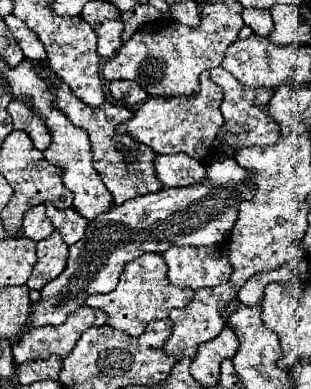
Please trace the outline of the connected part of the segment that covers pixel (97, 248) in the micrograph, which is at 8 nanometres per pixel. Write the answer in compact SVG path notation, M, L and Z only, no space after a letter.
M228 157L226 161L210 163L208 179L200 185L162 189L162 193L150 193L150 195L142 195L138 199L130 199L130 201L126 201L126 205L114 205L110 209L110 213L98 215L94 221L88 223L86 237L70 247L66 269L40 291L42 297L38 303L32 305L32 315L30 315L30 323L26 325L26 331L32 327L42 327L42 325L58 325L58 323L66 321L70 311L82 307L88 295L110 293L118 285L124 265L144 253L150 253L150 251L164 253L166 249L170 249L174 245L204 245L206 247L206 245L216 245L216 243L226 241L226 237L230 235L230 231L234 227L240 203L252 197L252 193L248 191L248 185L244 183L244 179L248 179L248 177L250 177L250 173L246 169L238 167L232 157Z

